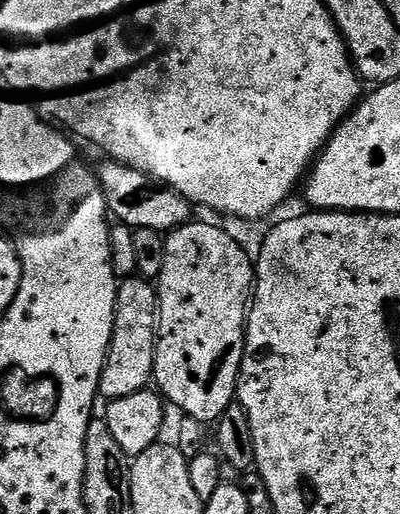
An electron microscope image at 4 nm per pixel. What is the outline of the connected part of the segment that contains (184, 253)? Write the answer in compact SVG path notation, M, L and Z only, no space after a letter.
M189 222L185 227L176 227L173 231L169 232L165 236L166 240L166 252L164 253L164 269L160 273L160 277L156 280L156 290L158 292L158 337L154 345L154 377L153 382L156 384L157 390L161 392L164 396L165 402L167 404L173 405L175 403L176 406L182 410L181 414L185 416L187 419L195 419L196 421L200 421L203 425L214 425L217 424L218 418L224 414L227 409L235 402L236 399L236 388L238 386L238 374L240 373L240 369L242 368L242 355L246 352L246 320L248 318L248 304L252 299L252 288L254 285L254 281L256 278L256 267L252 262L251 256L250 259L246 256L248 253L247 248L237 243L237 241L233 240L232 237L228 235L228 233L222 231L221 227L213 227L212 225L200 224L196 222Z

